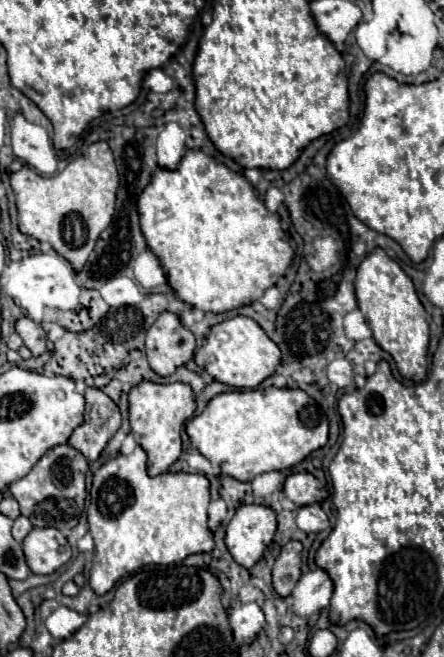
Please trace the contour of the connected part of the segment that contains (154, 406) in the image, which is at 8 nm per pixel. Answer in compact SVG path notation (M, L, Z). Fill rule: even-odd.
M140 382L128 394L128 412L130 412L130 430L146 454L148 454L148 474L158 476L164 474L180 456L182 440L180 430L184 422L194 414L196 402L194 394L188 384L174 382L174 384L154 384L154 382Z

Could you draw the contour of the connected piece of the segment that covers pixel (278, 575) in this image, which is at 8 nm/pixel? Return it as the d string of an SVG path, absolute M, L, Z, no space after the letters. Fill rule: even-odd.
M290 540L282 548L272 568L272 586L282 598L290 596L294 584L298 582L300 562L302 562L302 544L298 540Z

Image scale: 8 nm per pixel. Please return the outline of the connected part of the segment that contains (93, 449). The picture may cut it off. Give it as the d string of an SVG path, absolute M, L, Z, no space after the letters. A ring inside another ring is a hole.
M88 388L84 398L86 398L84 424L80 424L72 432L68 444L78 452L82 452L86 460L94 462L106 448L108 440L120 428L122 418L118 406L98 388Z

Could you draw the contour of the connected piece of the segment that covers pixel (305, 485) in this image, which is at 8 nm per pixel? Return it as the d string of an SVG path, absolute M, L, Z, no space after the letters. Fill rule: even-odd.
M300 472L300 474L290 474L286 478L284 494L296 506L308 506L314 502L322 502L328 496L328 490L312 474Z

